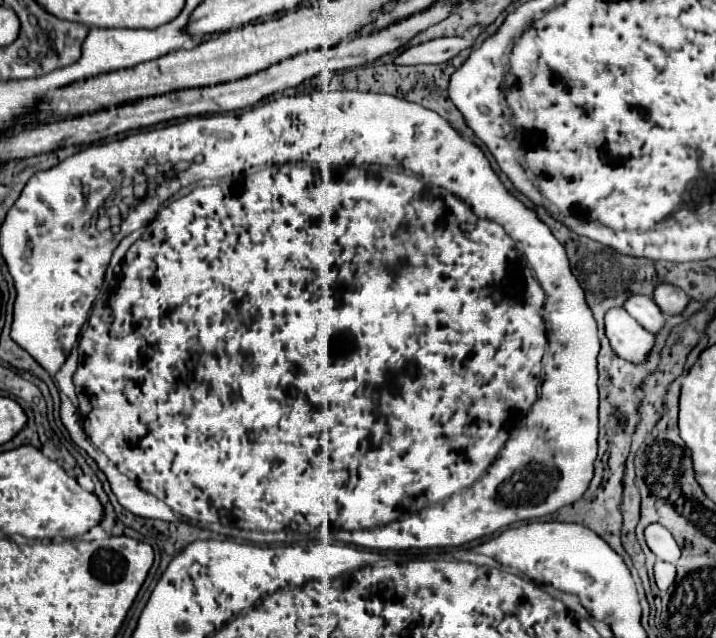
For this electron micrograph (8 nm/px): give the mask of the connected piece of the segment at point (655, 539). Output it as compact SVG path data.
M651 523L647 529L645 529L645 541L647 541L647 547L657 555L657 559L661 561L669 561L669 563L675 563L681 555L681 549L679 545L675 543L673 535L659 523Z

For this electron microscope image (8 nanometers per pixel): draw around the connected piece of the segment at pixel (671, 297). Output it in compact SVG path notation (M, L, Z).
M665 283L665 285L659 287L659 291L657 291L657 287L655 287L653 301L659 305L659 309L661 309L665 315L673 315L673 313L679 313L679 311L685 309L685 305L689 303L689 297L683 293L683 289Z

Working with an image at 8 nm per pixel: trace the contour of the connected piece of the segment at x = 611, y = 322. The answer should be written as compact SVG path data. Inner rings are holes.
M623 307L607 311L605 335L613 351L631 363L645 361L653 347L653 335L645 331Z

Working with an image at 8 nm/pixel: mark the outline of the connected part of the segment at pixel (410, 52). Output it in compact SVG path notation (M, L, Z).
M441 37L417 47L411 47L395 57L395 65L421 65L421 63L443 63L459 55L463 49L473 47L473 39L465 37Z

